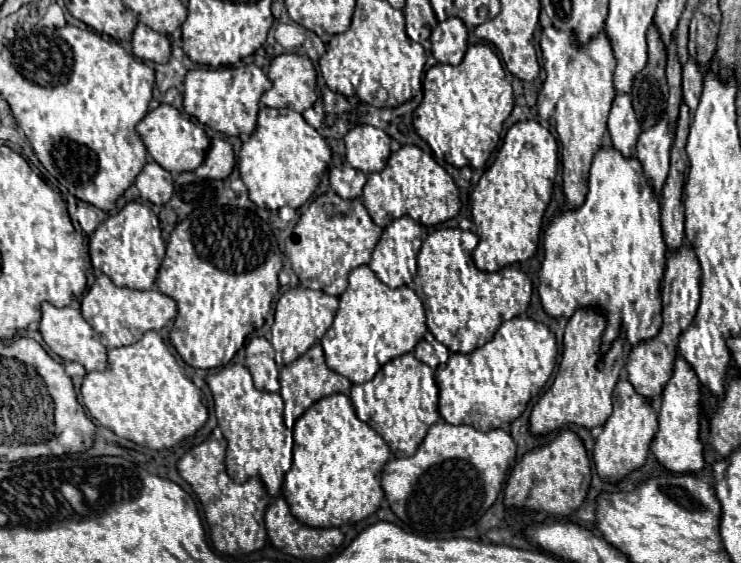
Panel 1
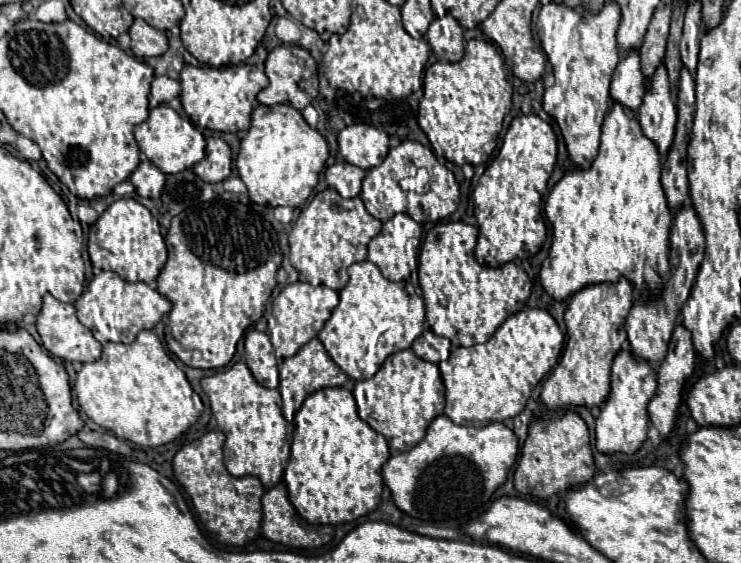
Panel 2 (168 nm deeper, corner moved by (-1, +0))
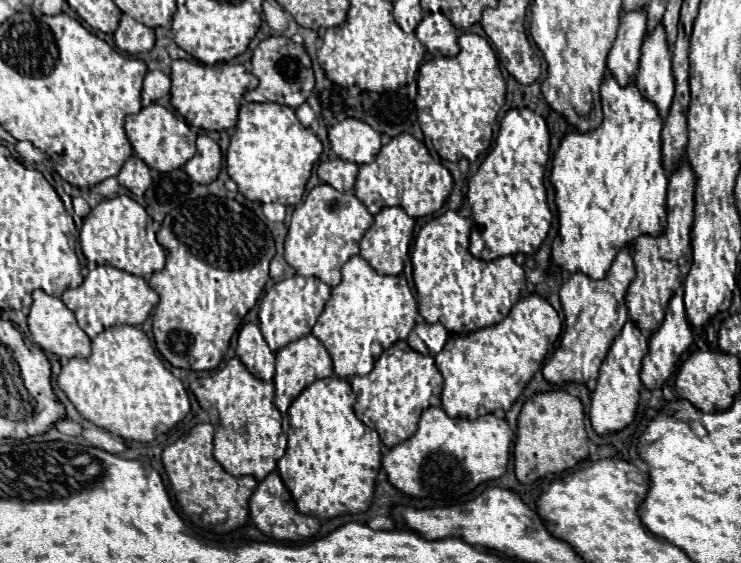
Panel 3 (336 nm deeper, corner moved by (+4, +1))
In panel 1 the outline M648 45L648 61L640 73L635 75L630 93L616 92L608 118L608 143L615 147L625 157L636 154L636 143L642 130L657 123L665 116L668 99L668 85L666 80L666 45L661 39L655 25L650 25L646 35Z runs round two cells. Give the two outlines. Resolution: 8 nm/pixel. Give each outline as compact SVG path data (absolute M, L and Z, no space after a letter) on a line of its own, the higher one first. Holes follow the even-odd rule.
M650 25L646 35L648 61L635 75L630 94L636 117L642 130L657 123L665 116L668 99L666 80L666 45L655 25Z
M616 92L608 118L608 143L625 157L636 154L636 143L642 127L636 117L630 93Z

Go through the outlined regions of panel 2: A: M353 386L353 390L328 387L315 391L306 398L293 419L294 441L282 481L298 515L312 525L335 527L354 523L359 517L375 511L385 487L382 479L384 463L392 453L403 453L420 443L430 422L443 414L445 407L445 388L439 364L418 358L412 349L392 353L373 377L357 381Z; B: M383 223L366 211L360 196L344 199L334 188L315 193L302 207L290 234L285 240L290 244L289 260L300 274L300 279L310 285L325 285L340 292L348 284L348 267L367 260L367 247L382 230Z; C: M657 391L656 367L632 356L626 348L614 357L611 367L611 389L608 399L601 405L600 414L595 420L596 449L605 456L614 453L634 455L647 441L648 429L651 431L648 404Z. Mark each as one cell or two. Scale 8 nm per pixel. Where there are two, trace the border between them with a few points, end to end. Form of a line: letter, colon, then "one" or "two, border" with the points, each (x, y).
A: two, border (352, 390), (357, 414), (385, 439), (388, 448), (392, 452)
B: one
C: one

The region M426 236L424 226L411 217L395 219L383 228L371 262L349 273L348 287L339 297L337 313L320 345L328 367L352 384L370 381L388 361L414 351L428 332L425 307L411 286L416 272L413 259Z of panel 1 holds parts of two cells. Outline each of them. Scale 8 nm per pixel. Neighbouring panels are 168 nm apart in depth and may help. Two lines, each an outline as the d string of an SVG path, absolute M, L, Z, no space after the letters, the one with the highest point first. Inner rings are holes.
M409 216L391 221L390 225L383 228L381 238L379 238L375 249L373 249L371 262L368 264L370 269L388 287L411 286L414 281L413 275L416 272L413 269L413 259L417 257L426 236L427 232L424 226Z
M367 264L349 273L348 287L339 297L337 313L320 345L328 367L352 384L362 384L391 359L414 351L427 332L425 307L414 288L388 287Z

